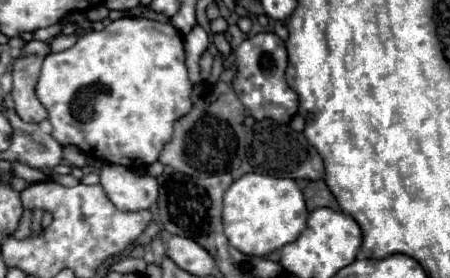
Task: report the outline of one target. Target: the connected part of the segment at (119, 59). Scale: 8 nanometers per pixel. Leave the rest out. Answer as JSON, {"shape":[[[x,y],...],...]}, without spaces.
{"shape":[[[123,17],[123,19],[111,21],[101,31],[89,31],[89,33],[81,35],[73,47],[61,51],[61,53],[49,53],[45,57],[45,61],[43,61],[41,77],[39,77],[39,83],[37,83],[37,97],[45,105],[45,109],[49,113],[49,121],[53,125],[51,135],[53,135],[53,139],[57,139],[57,143],[61,143],[63,147],[65,145],[75,145],[85,155],[91,155],[97,161],[117,163],[117,165],[125,165],[129,169],[141,169],[141,167],[147,167],[153,161],[157,161],[161,149],[165,147],[165,143],[169,143],[169,139],[173,135],[175,119],[185,115],[185,111],[189,111],[189,107],[191,107],[191,97],[189,95],[191,95],[191,81],[187,77],[181,33],[171,23],[163,23],[163,21],[155,21],[155,19],[147,19],[147,17]]]}

